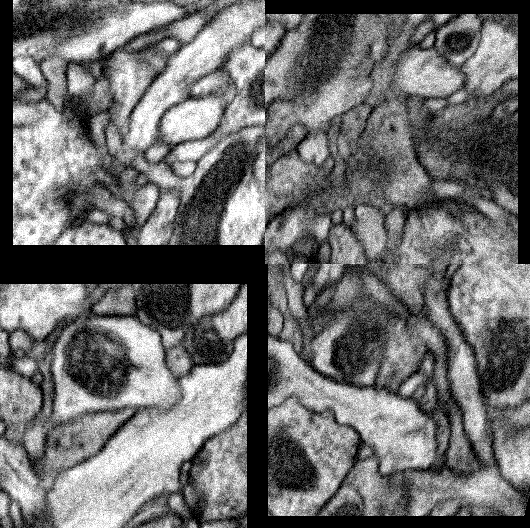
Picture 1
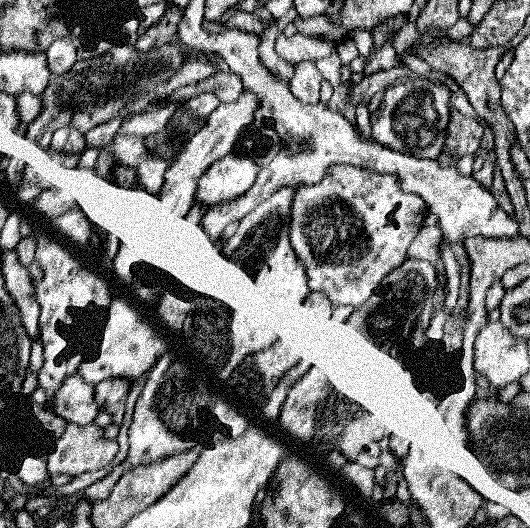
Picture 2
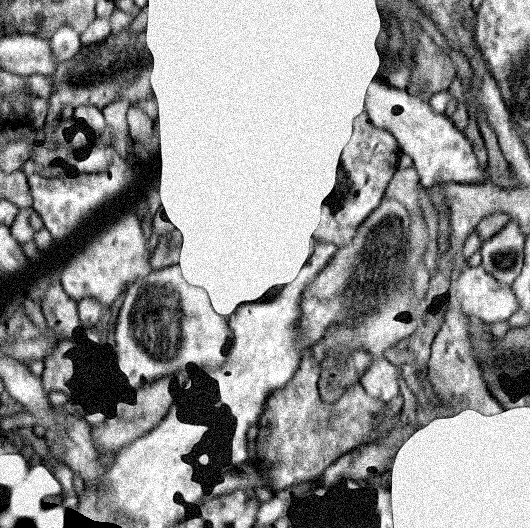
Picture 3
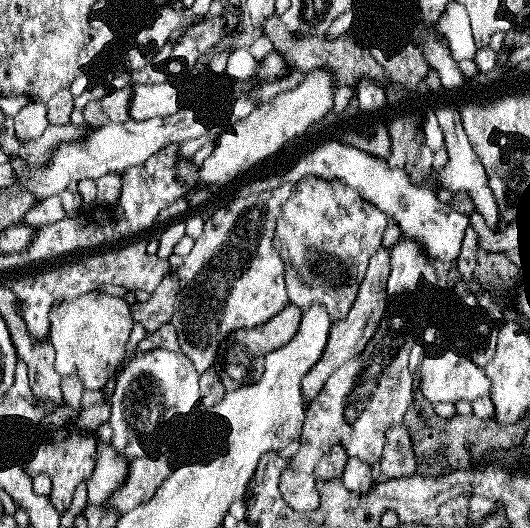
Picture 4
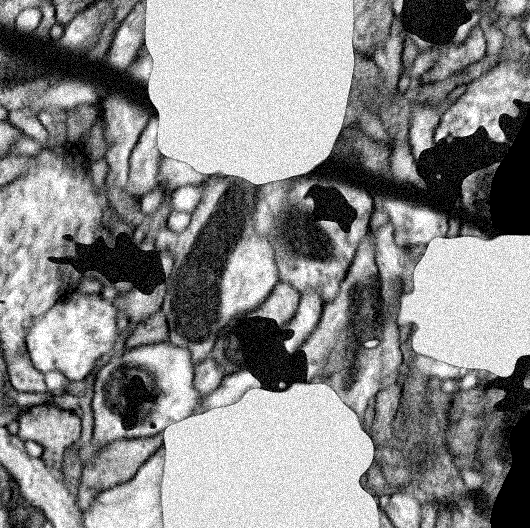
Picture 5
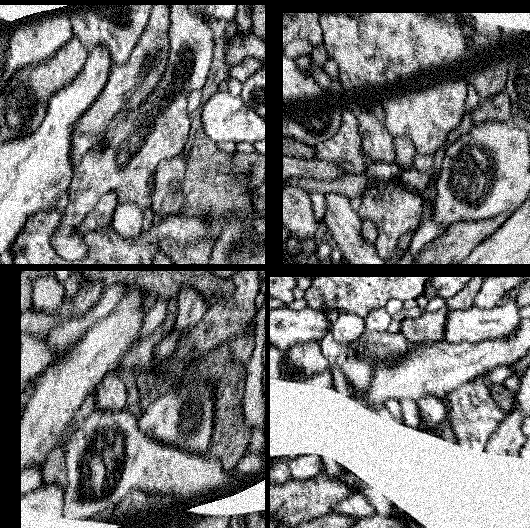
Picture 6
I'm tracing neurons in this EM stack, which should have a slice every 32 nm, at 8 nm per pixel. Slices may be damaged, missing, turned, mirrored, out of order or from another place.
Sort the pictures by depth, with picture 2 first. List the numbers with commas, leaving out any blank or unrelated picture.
2, 3, 1, 5, 6, 4

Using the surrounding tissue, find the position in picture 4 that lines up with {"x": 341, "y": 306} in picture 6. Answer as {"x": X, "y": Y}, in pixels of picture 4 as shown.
{"x": 20, "y": 94}

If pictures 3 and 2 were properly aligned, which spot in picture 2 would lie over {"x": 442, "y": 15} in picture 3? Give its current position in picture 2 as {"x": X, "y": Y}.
{"x": 469, "y": 87}

